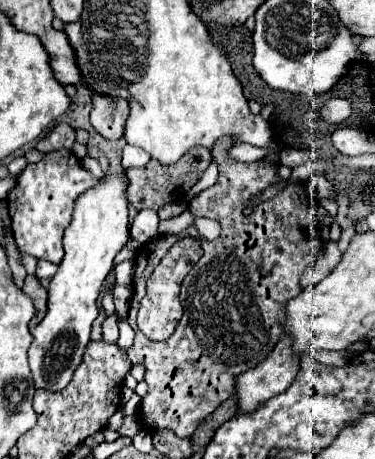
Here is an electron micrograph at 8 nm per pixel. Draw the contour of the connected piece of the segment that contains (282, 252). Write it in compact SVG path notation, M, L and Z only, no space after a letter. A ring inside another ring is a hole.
M223 136L213 146L213 160L219 168L219 180L209 190L203 190L189 202L189 212L197 218L213 218L221 224L221 234L217 240L209 242L197 234L195 226L185 228L181 234L165 236L159 234L151 242L139 248L135 258L135 292L129 306L127 322L135 330L135 344L129 348L127 356L133 364L145 366L145 382L149 386L149 394L141 400L141 416L145 416L145 426L149 432L155 428L169 428L181 438L189 438L197 426L209 416L221 402L225 402L229 396L235 394L235 378L237 374L243 374L245 370L251 370L259 362L267 358L267 354L273 350L273 346L279 342L283 330L281 322L285 322L285 302L289 298L295 298L301 294L301 276L303 272L313 264L313 250L321 246L321 240L315 232L315 208L319 202L311 196L307 182L295 182L287 184L283 190L279 190L273 198L259 202L253 206L253 212L249 216L243 214L243 208L247 202L251 202L255 196L259 196L265 188L281 184L283 178L277 174L277 166L273 166L267 160L257 162L239 162L229 156L229 150L235 146L233 136ZM183 234L195 236L201 240L203 256L187 276L187 282L181 292L181 304L183 304L183 318L173 332L171 338L163 342L151 342L139 328L137 318L139 304L146 293L147 278L151 276L153 268L159 264L159 260L165 256L165 252L179 240Z

